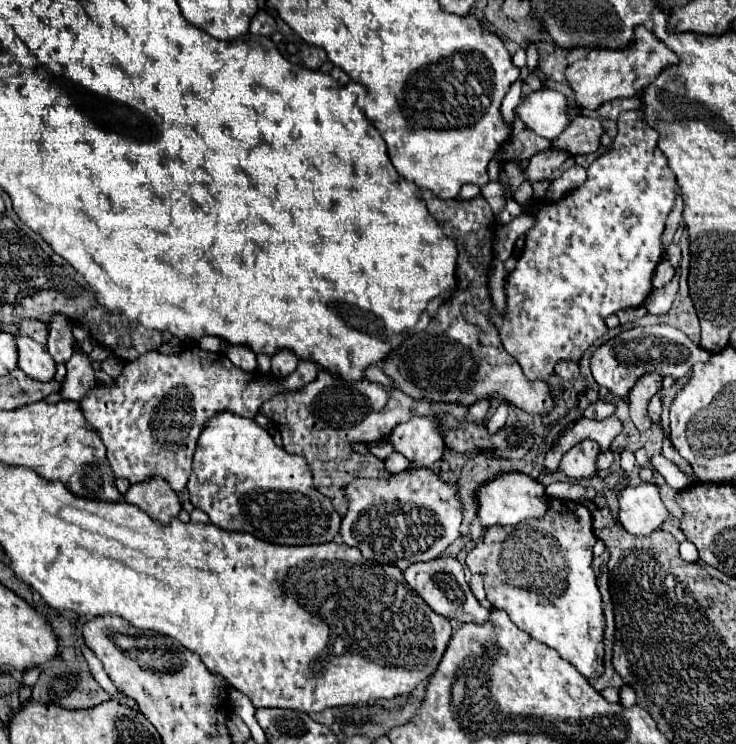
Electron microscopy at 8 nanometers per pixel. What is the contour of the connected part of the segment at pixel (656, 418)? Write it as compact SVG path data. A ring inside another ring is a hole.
M657 392L650 400L648 404L648 414L653 423L661 422L661 413L662 413L662 401L660 400L662 395L660 392Z

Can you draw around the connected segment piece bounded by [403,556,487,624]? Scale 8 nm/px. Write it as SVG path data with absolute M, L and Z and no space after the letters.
M443 556L443 558L435 558L429 562L417 562L413 566L409 566L405 572L405 580L407 584L441 616L449 618L449 620L459 620L459 622L473 622L473 624L481 624L487 618L487 610L479 604L479 600L473 596L469 584L465 582L465 574L463 574L463 566L457 558L451 556Z

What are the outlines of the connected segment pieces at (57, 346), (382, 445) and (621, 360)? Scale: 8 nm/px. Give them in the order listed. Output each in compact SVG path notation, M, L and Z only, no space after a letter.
M53 318L49 338L47 338L49 354L55 362L67 362L73 354L73 334L71 334L71 322L67 318Z
M385 440L367 443L366 447L370 453L381 460L385 460L394 452L393 446Z
M635 326L631 330L619 332L615 338L601 344L591 356L591 372L599 386L605 386L617 396L627 396L633 384L647 372L657 370L663 376L673 376L675 380L683 378L697 362L709 362L711 354L693 344L681 330L673 326Z

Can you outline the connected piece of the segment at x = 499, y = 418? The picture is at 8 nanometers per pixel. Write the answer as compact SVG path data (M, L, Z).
M503 400L503 402L497 406L497 410L493 412L493 416L489 418L489 432L495 434L495 432L505 424L505 420L507 420L507 412L509 412L509 402Z

